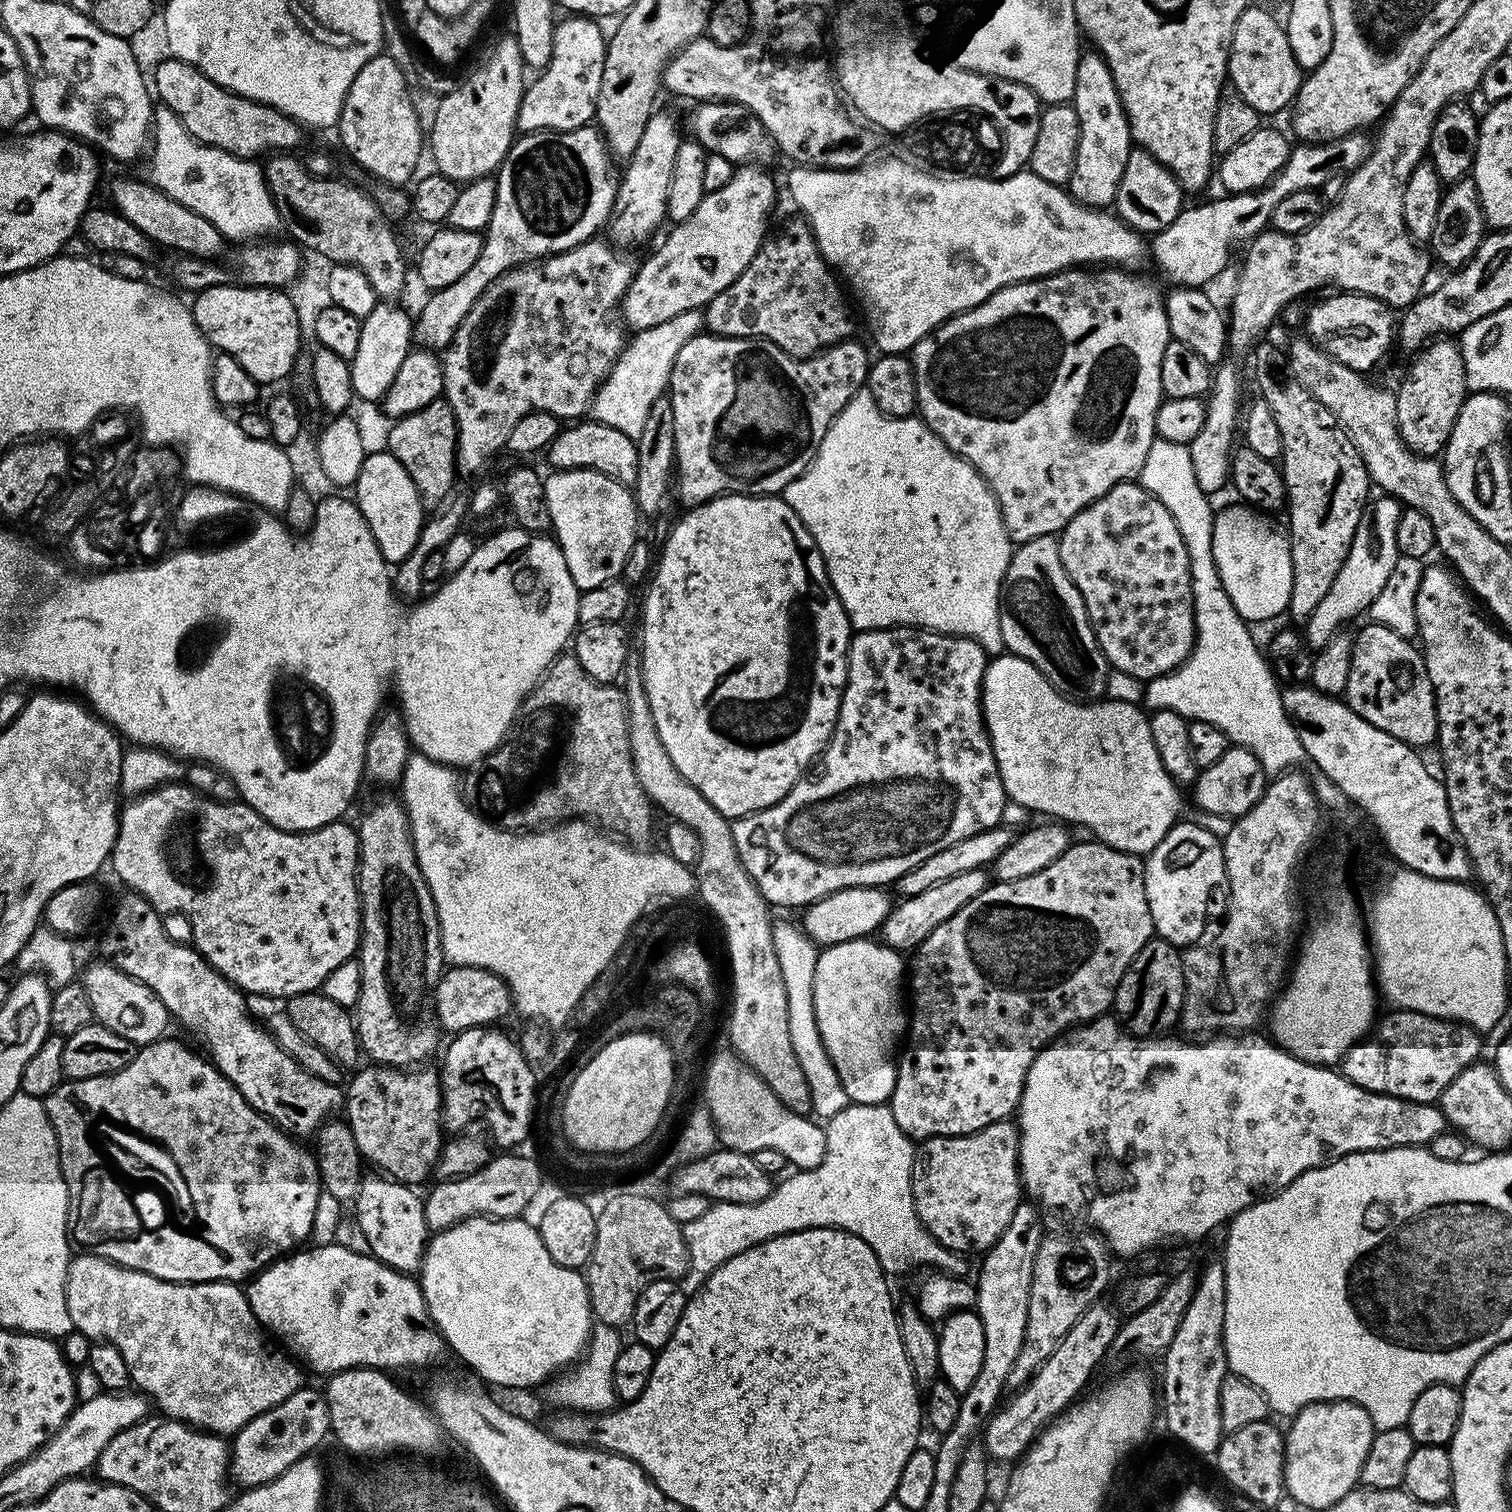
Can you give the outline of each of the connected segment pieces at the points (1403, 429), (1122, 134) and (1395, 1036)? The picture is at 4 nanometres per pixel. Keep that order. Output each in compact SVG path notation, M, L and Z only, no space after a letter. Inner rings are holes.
M1436 338L1425 343L1415 353L1412 365L1396 392L1398 406L1398 430L1404 445L1420 456L1435 457L1443 453L1444 443L1454 430L1458 410L1462 410L1466 389L1466 366L1462 362L1460 345L1452 338Z
M1089 50L1081 55L1070 103L1078 114L1080 137L1074 174L1069 178L1066 188L1078 204L1104 210L1115 201L1122 174L1126 170L1126 158L1130 158L1134 141L1114 74L1099 52Z
M1392 1010L1382 1020L1342 1061L1344 1077L1371 1092L1430 1104L1439 1101L1442 1090L1446 1090L1466 1066L1481 1059L1481 1033L1468 1024L1407 1010Z

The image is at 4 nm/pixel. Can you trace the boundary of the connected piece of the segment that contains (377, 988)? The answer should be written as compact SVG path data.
M380 800L358 823L358 835L360 837L360 867L358 869L358 883L360 885L360 946L358 949L358 959L362 970L362 994L358 998L354 1009L354 1019L356 1022L356 1035L360 1038L360 1047L363 1055L368 1056L369 1061L380 1066L390 1068L411 1069L413 1066L423 1065L441 1047L440 1036L442 1029L440 1023L436 1021L436 1005L434 1003L434 993L436 983L440 981L442 973L446 968L444 951L442 950L442 938L440 937L440 923L438 914L434 906L434 898L430 894L430 886L426 886L426 878L422 878L422 870L418 866L418 858L414 854L414 842L410 834L410 822L408 821L408 811L404 809L403 803L396 800Z

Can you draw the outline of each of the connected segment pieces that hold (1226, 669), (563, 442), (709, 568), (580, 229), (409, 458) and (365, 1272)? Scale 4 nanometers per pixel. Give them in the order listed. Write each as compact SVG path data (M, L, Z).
M1160 437L1154 439L1138 480L1152 496L1158 498L1166 506L1170 514L1174 515L1174 520L1178 523L1178 530L1181 531L1183 542L1186 544L1187 556L1191 562L1191 590L1194 592L1196 640L1186 663L1180 665L1175 671L1146 683L1130 674L1122 674L1115 670L1109 671L1106 684L1107 699L1121 700L1135 705L1141 703L1150 712L1158 709L1170 709L1191 721L1210 722L1218 726L1233 745L1250 749L1262 763L1267 775L1277 776L1282 772L1299 767L1299 763L1304 762L1307 756L1301 739L1298 738L1296 725L1292 723L1290 715L1284 708L1279 681L1261 647L1259 650L1249 630L1251 628L1249 623L1234 609L1230 596L1226 594L1225 587L1222 586L1221 576L1218 574L1213 556L1213 522L1216 512L1209 502L1211 499L1208 494L1198 486L1187 445L1168 442Z
M576 422L561 430L550 447L546 449L546 457L556 470L565 468L589 468L595 472L606 474L619 484L632 486L638 474L637 441L631 436L622 434L622 430L614 430L614 426L606 426L595 422Z
M729 494L716 496L702 506L687 509L683 514L685 516L673 526L672 533L665 540L664 549L661 552L659 549L658 559L654 564L654 571L646 584L648 593L644 596L644 609L640 612L640 649L638 649L640 672L644 676L644 685L646 686L646 694L650 702L650 710L654 714L654 726L658 726L658 738L662 738L662 746L666 746L666 754L670 754L670 759L674 761L674 766L678 766L682 778L686 778L686 782L690 782L690 786L697 788L702 794L702 798L706 798L706 802L710 802L710 806L714 806L714 810L718 810L723 816L729 818L749 816L751 812L760 812L764 808L769 808L771 804L778 803L796 785L797 780L809 771L810 765L819 757L820 753L827 748L828 739L832 737L832 731L838 718L844 686L848 682L848 645L852 642L854 629L848 622L848 611L842 606L842 602L830 582L824 559L810 534L810 530L806 530L802 518L798 518L798 514L794 510L790 510L790 506L779 495L742 496Z
M585 126L569 132L529 132L513 139L511 148L504 156L504 162L495 173L496 197L494 210L488 219L488 227L482 235L484 245L482 254L458 282L446 286L442 290L432 292L429 300L414 316L414 340L421 349L443 350L454 338L458 326L462 326L462 318L470 314L470 306L478 302L478 298L490 284L512 268L522 264L539 262L546 256L556 256L560 252L570 250L579 244L593 239L596 232L607 225L612 207L616 201L617 177L612 177L613 157L603 136L595 127Z
M443 398L435 400L430 402L430 406L409 416L403 416L387 429L386 436L388 436L387 451L391 452L394 458L398 458L406 474L410 474L410 482L414 482L418 490L421 504L428 510L439 509L453 495L452 483L458 480L456 419L447 400Z
M336 1243L309 1249L309 1252L293 1251L269 1264L263 1272L251 1277L246 1288L258 1322L273 1337L281 1336L283 1347L301 1365L309 1364L314 1371L323 1374L347 1368L428 1368L446 1352L444 1338L428 1313L419 1283L411 1275L396 1271L373 1255L354 1254Z

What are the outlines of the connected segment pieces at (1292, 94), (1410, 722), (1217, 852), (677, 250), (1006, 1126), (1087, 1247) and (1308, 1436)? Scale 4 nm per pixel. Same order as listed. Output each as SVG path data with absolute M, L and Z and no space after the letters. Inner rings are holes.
M1250 6L1242 10L1238 26L1234 26L1232 46L1228 50L1227 79L1231 87L1261 114L1282 111L1300 93L1301 66L1290 50L1284 24L1276 21L1266 9Z
M1371 622L1365 625L1352 641L1350 674L1346 678L1343 699L1350 710L1370 722L1370 726L1394 734L1394 738L1415 749L1424 750L1427 744L1435 745L1438 740L1436 689L1428 677L1421 649L1409 637L1394 634L1394 630L1386 630L1386 626Z
M1177 822L1166 834L1166 838L1162 838L1162 842L1158 842L1158 846L1152 852L1147 853L1144 860L1144 877L1146 878L1146 902L1150 902L1150 918L1152 919L1152 927L1155 935L1162 940L1168 940L1171 944L1177 946L1191 946L1199 944L1205 939L1204 931L1208 928L1211 920L1219 921L1225 915L1228 906L1228 871L1226 870L1226 862L1224 861L1224 845L1221 837L1210 834L1210 830L1206 830L1203 826L1195 822Z
M755 163L737 167L730 182L720 190L705 192L698 210L694 210L694 214L690 214L690 218L681 224L675 225L671 229L673 232L661 242L660 249L635 271L618 309L622 320L624 315L623 323L629 329L632 327L632 330L641 332L662 322L670 322L670 318L678 318L678 314L703 309L715 296L722 294L722 290L726 290L726 286L730 286L730 282L734 282L742 270L750 266L754 254L758 254L764 244L764 231L768 228L768 215L775 200L776 184L771 174L763 172Z
M1011 1119L994 1122L974 1134L919 1141L912 1167L912 1197L920 1224L950 1250L961 1254L987 1252L1002 1238L1002 1230L1010 1226L1010 1218L1014 1218L1014 1210L1022 1202L1019 1167L1020 1129Z
M1052 1234L1049 1235L1038 1246L1038 1258L1034 1258L1034 1278L1030 1286L1029 1312L1026 1314L1025 1340L1010 1369L1007 1387L1012 1390L1019 1390L1028 1383L1028 1379L1039 1370L1058 1350L1058 1342L1066 1338L1070 1326L1082 1318L1087 1308L1101 1299L1104 1287L1108 1284L1108 1275L1112 1272L1112 1260L1110 1249L1104 1242L1103 1236L1099 1234Z
M1322 1400L1319 1404L1306 1405L1291 1417L1289 1424L1292 1425L1286 1428L1284 1438L1284 1486L1287 1495L1293 1496L1304 1508L1327 1510L1331 1504L1338 1502L1338 1498L1360 1484L1362 1462L1366 1462L1374 1435L1370 1414L1351 1400Z

